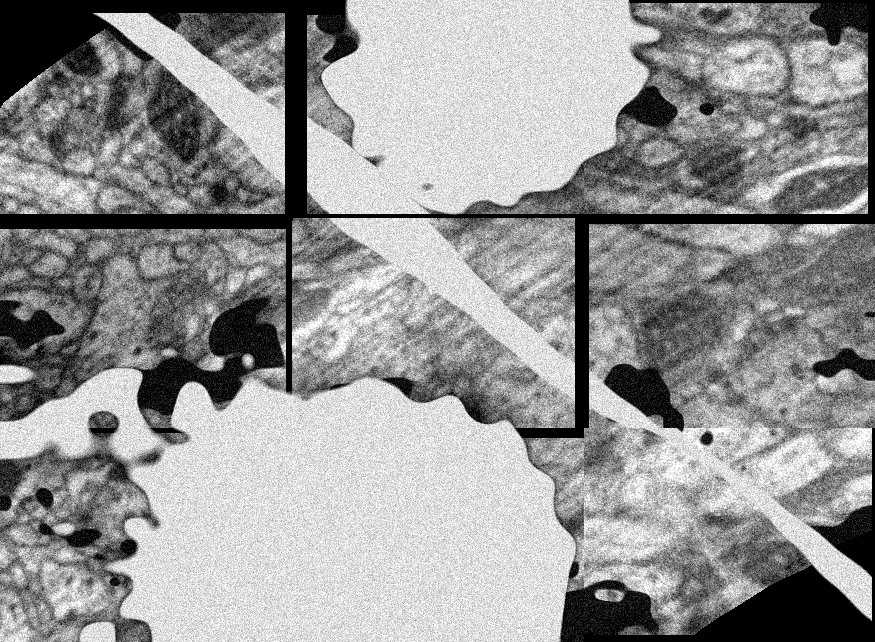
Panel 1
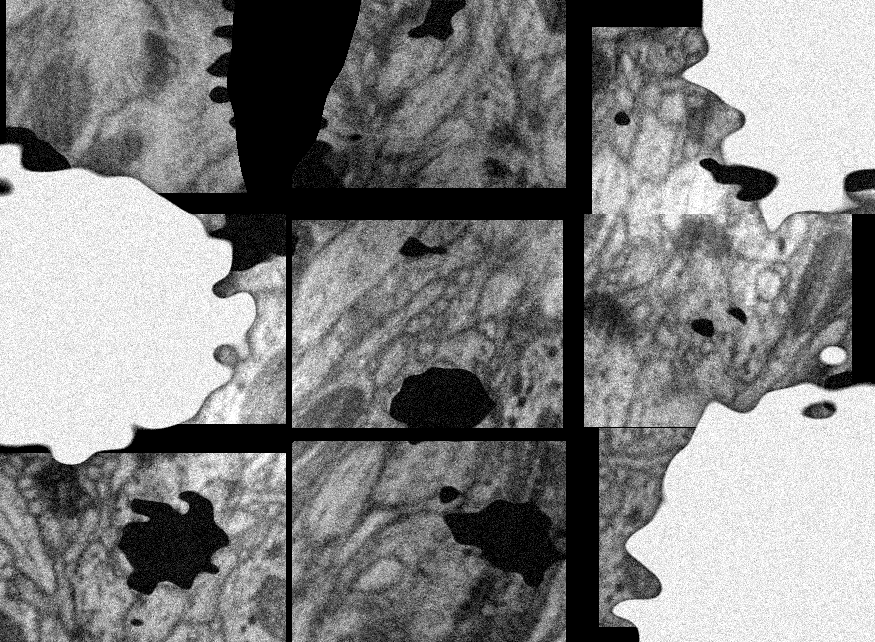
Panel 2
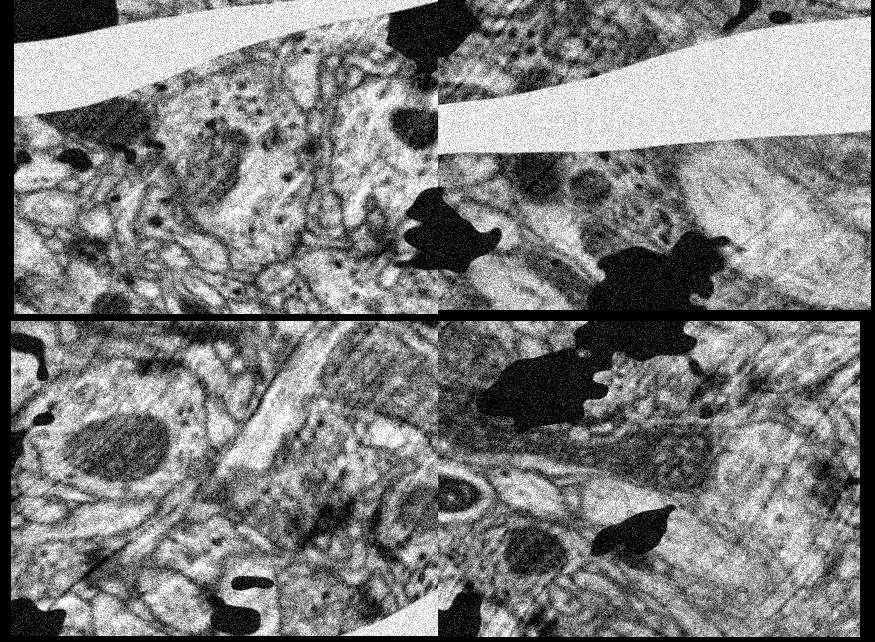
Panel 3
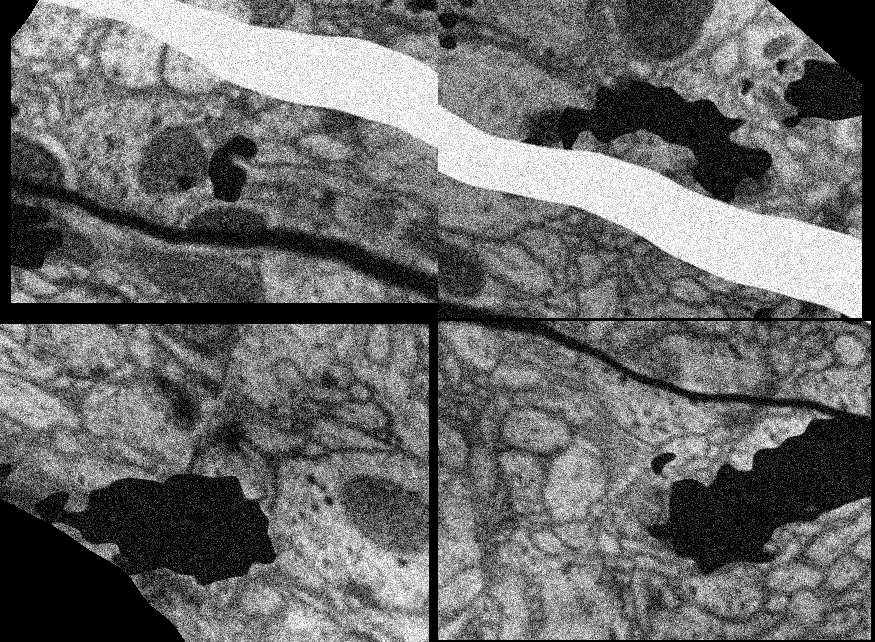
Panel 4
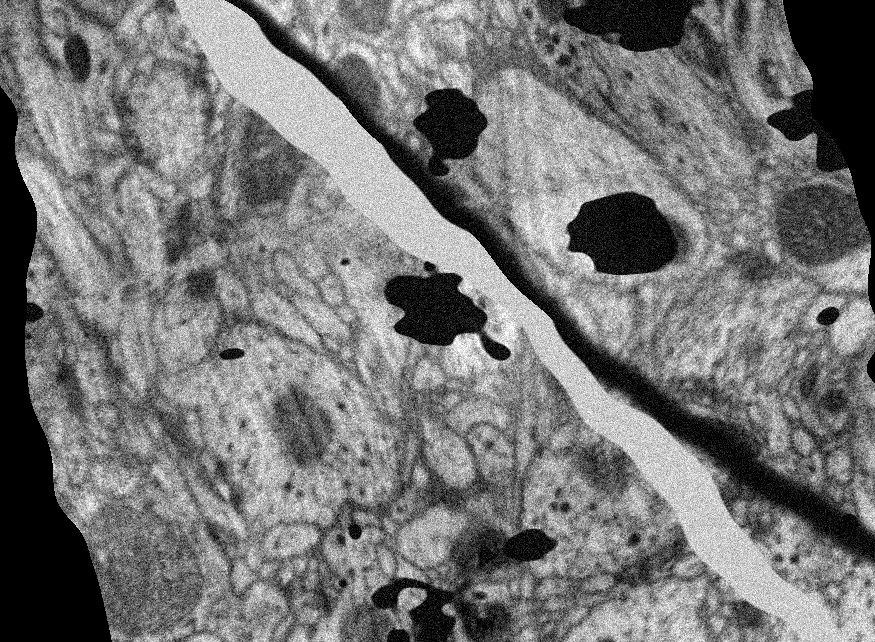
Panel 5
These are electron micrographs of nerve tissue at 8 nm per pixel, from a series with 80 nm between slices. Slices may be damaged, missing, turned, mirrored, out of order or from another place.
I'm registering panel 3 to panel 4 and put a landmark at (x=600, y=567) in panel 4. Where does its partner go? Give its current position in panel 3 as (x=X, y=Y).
(x=321, y=532)

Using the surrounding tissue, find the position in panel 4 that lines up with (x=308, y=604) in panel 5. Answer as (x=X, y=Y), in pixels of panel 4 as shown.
(x=507, y=634)

